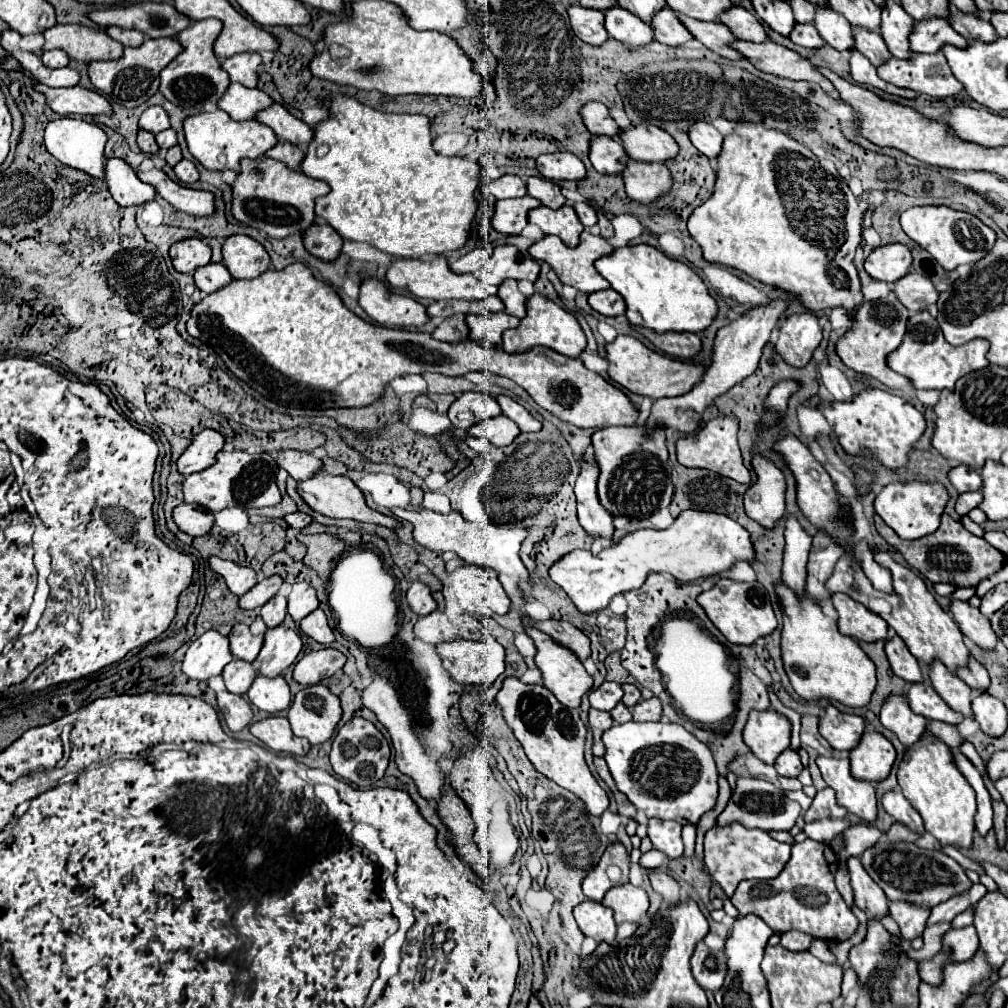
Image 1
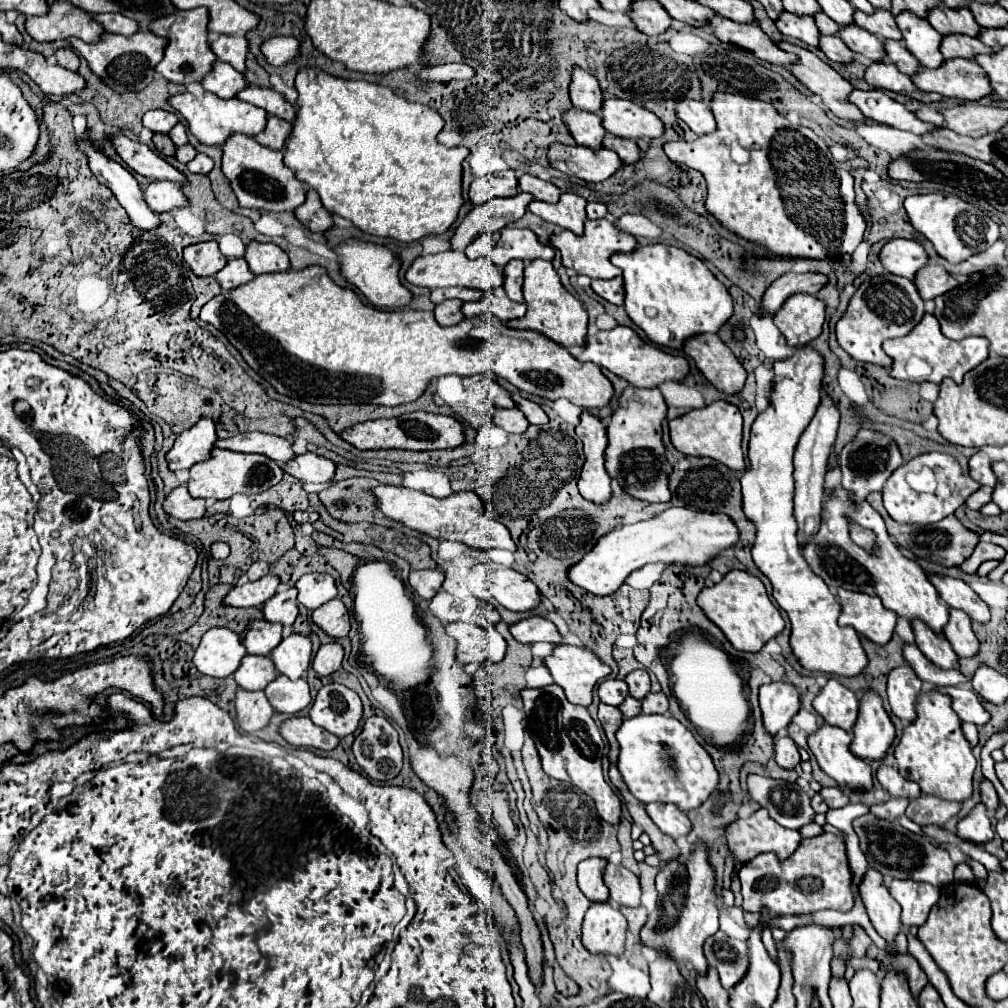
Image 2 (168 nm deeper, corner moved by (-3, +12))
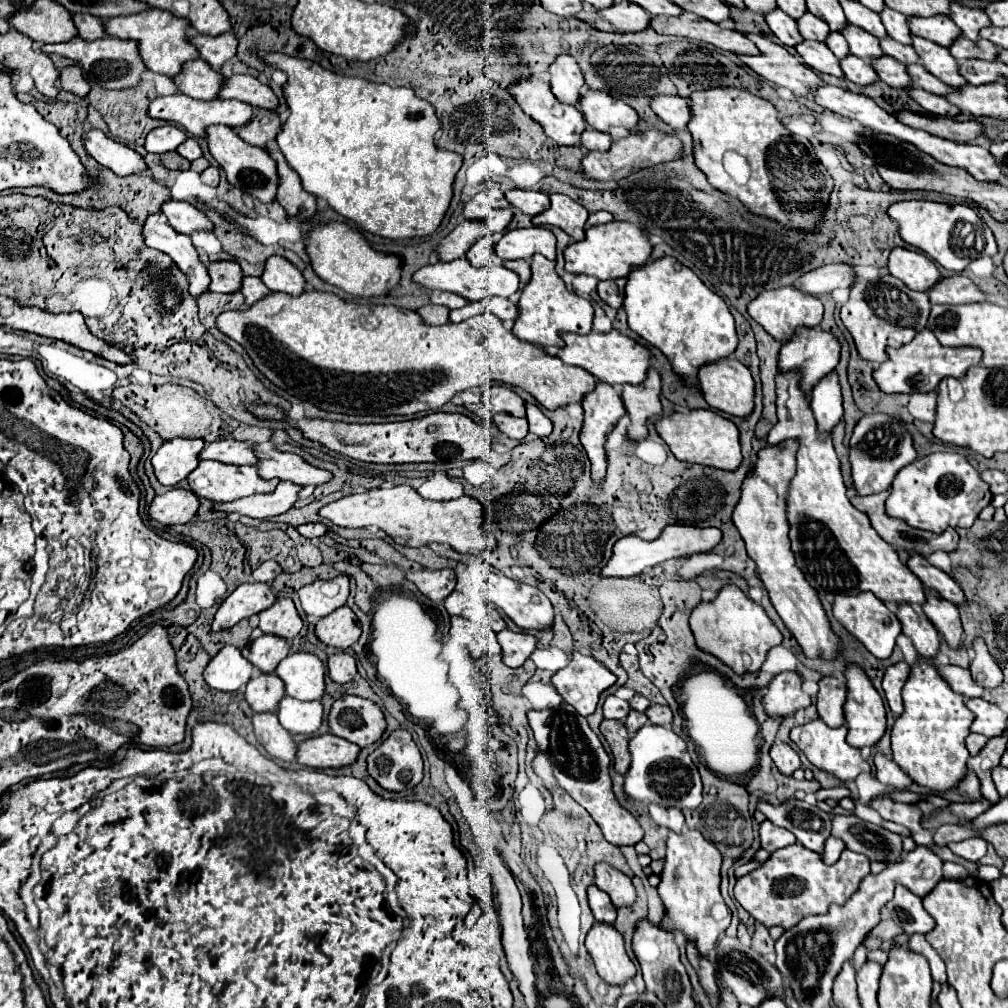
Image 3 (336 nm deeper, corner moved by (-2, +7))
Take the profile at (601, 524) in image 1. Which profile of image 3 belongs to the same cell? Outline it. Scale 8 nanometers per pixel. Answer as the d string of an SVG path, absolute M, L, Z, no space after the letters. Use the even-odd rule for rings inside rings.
M597 384L593 392L583 398L583 428L579 440L591 460L591 478L601 484L607 474L605 440L607 434L617 426L619 418L625 414L621 396L609 384Z

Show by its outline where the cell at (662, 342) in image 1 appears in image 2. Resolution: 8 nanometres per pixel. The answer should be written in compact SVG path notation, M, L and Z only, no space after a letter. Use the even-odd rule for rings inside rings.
M706 333L690 337L684 345L684 353L694 359L696 367L718 391L728 395L742 391L748 373L718 335Z

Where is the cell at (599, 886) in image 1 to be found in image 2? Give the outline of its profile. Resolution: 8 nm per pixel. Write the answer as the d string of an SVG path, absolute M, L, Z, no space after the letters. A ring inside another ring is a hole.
M592 857L578 865L578 887L592 901L602 903L608 901L608 895L602 895L602 869L606 861Z

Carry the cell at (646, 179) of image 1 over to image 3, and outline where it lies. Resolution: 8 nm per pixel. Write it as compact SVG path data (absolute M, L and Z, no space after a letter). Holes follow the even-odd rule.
M587 128L587 130L583 132L581 140L583 140L583 146L585 146L587 150L599 150L599 152L607 152L607 150L611 148L611 144L613 144L613 138L611 138L609 134L597 132L597 130L593 130L593 128Z

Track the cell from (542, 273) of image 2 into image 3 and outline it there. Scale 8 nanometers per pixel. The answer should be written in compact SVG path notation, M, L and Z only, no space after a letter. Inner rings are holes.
M535 254L531 260L531 280L523 288L521 300L517 306L519 306L519 318L515 320L513 334L523 342L561 348L563 332L573 332L573 334L589 334L591 332L591 320L593 320L591 302L569 292L565 288L563 280L555 272L555 262L547 260L541 254Z

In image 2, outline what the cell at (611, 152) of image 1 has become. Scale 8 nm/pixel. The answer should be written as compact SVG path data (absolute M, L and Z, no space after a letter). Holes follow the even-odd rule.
M570 109L570 111L564 111L562 119L566 123L568 133L574 137L574 141L578 145L584 145L584 147L590 147L590 149L602 147L602 137L604 137L606 129L602 129L600 115Z

